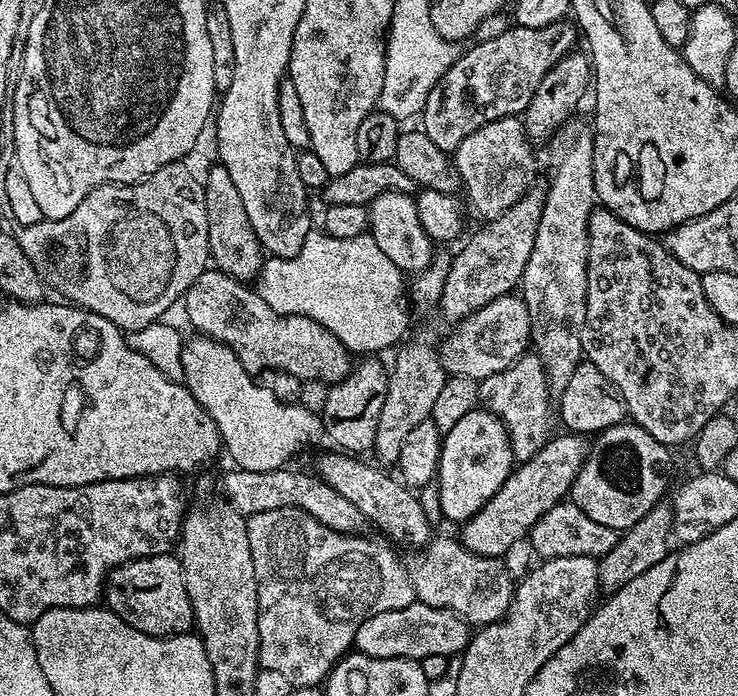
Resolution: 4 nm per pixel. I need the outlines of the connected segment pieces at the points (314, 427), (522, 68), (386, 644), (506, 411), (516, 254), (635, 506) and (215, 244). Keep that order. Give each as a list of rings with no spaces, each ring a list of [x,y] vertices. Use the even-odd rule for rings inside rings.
[[[197,335],[197,340],[192,340],[181,347],[182,370],[184,371],[183,383],[198,398],[198,402],[214,418],[214,422],[220,431],[222,448],[225,453],[232,455],[233,465],[236,468],[246,470],[274,470],[275,468],[285,467],[288,460],[295,452],[300,452],[303,448],[312,448],[321,439],[325,439],[324,418],[319,412],[306,410],[299,403],[287,404],[278,402],[270,390],[264,388],[263,383],[253,373],[248,372],[242,362],[226,346],[217,340],[209,340],[207,336]]]
[[[567,19],[541,28],[509,26],[490,42],[473,43],[473,48],[461,51],[460,57],[446,70],[442,80],[430,90],[422,113],[422,131],[438,146],[438,150],[452,154],[462,138],[474,134],[486,122],[498,118],[520,116],[530,102],[538,82],[567,52],[577,47],[578,28]]]
[[[414,603],[402,610],[386,610],[366,618],[358,626],[355,651],[370,658],[402,658],[403,660],[425,660],[430,654],[455,657],[463,653],[470,639],[470,626],[449,608],[435,608],[429,604]]]
[[[520,356],[506,370],[498,370],[498,374],[490,374],[490,378],[479,381],[478,388],[479,403],[499,416],[506,426],[513,457],[520,462],[534,458],[550,439],[552,420],[554,424],[554,394],[548,389],[548,375],[539,356]]]
[[[543,187],[529,188],[527,194],[510,206],[510,210],[502,210],[502,214],[494,219],[481,223],[481,228],[468,241],[465,239],[459,245],[460,253],[451,257],[448,277],[438,305],[438,312],[449,320],[449,325],[459,324],[494,298],[509,295],[519,285],[526,270],[526,262],[530,262],[530,250],[534,250],[534,238],[538,238],[544,194]]]
[[[631,422],[610,426],[591,441],[588,457],[584,459],[582,470],[572,484],[571,503],[578,505],[586,518],[594,518],[594,522],[602,526],[617,530],[632,528],[639,520],[646,518],[646,514],[650,514],[657,502],[665,499],[668,471],[672,468],[672,456],[668,452],[671,452],[669,445],[658,442],[658,438],[650,438],[642,426]]]
[[[219,162],[213,164],[213,168],[202,176],[208,223],[208,255],[219,271],[230,274],[236,280],[255,281],[259,277],[266,253],[258,242],[258,234],[254,234],[254,226],[250,226],[246,206],[242,206],[242,194],[238,194],[230,178],[230,170],[226,170]]]

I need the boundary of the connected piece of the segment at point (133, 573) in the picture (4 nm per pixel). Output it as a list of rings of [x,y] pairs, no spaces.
[[[179,555],[147,556],[126,562],[112,571],[105,583],[103,599],[111,612],[116,612],[122,622],[134,626],[142,634],[151,636],[175,636],[193,631],[196,619],[190,602],[190,594],[186,594],[184,567],[180,564]]]

